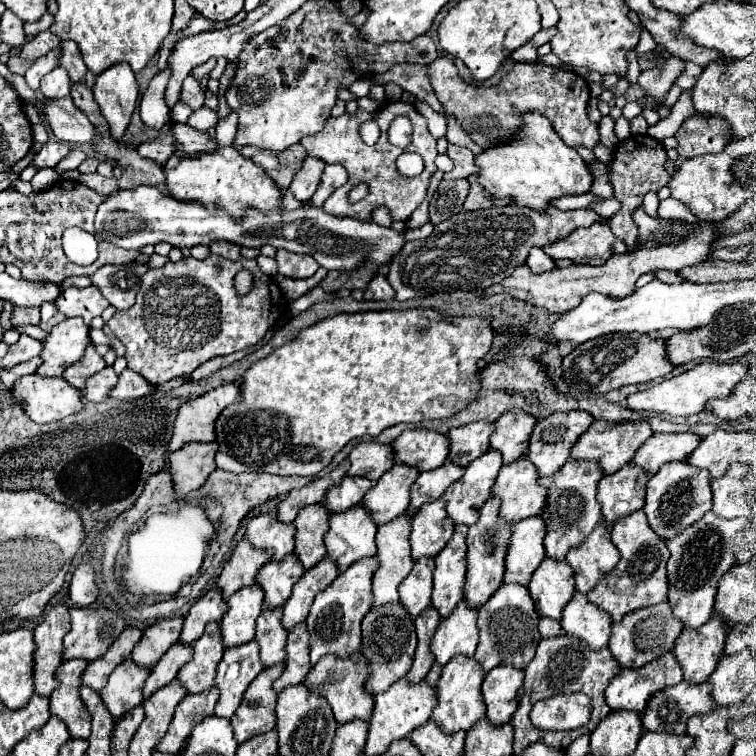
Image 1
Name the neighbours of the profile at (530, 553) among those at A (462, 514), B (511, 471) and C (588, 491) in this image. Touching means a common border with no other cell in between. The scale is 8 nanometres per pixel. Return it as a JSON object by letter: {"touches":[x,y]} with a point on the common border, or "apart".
{"A":"apart","B":{"touches":[526,517]},"C":{"touches":[545,534]}}

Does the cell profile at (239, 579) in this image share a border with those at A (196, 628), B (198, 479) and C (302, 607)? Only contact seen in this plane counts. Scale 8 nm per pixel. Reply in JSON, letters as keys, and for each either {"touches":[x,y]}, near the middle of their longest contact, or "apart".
{"A":{"touches":[221,592]},"B":"apart","C":"apart"}

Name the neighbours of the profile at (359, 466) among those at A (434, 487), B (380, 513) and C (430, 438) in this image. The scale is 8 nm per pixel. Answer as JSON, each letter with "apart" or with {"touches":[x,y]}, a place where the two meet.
{"A":"apart","B":{"touches":[385,472]},"C":{"touches":[394,453]}}

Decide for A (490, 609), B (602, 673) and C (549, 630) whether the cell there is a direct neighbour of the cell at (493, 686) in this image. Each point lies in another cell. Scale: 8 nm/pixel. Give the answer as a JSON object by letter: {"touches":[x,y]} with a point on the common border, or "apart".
{"A":{"touches":[506,664]},"B":{"touches":[520,697]},"C":"apart"}

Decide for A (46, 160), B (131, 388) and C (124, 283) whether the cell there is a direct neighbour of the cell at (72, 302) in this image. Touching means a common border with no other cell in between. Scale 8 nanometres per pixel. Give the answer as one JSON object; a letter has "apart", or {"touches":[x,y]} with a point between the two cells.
{"A":"apart","B":"apart","C":{"touches":[101,294]}}

